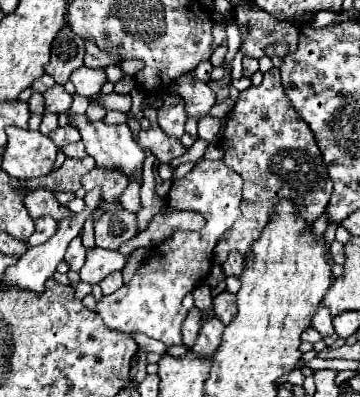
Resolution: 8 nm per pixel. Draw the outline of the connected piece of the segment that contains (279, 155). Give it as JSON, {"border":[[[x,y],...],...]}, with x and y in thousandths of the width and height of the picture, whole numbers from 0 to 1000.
{"border":[[[769,171],[731,186],[731,207],[719,217],[697,217],[664,237],[664,252],[631,287],[625,312],[614,353],[625,378],[619,408],[647,423],[681,463],[669,549],[658,549],[642,579],[597,620],[597,660],[614,665],[647,630],[675,645],[697,635],[697,615],[725,594],[731,569],[742,569],[758,524],[781,499],[803,499],[825,519],[825,544],[836,544],[853,569],[869,569],[869,559],[903,534],[919,499],[919,448],[903,428],[892,378],[875,363],[858,312],[842,307],[792,247]]]}

